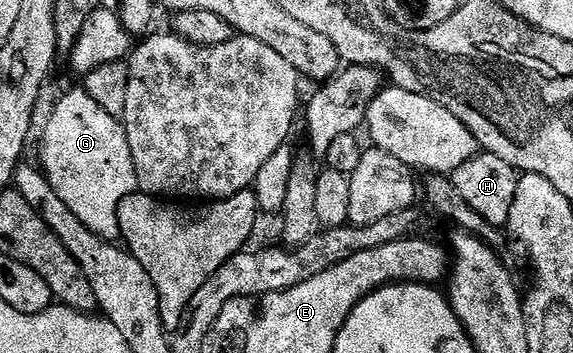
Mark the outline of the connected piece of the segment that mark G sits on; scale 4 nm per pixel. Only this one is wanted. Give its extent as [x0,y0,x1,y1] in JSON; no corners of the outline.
[41,91,139,242]

